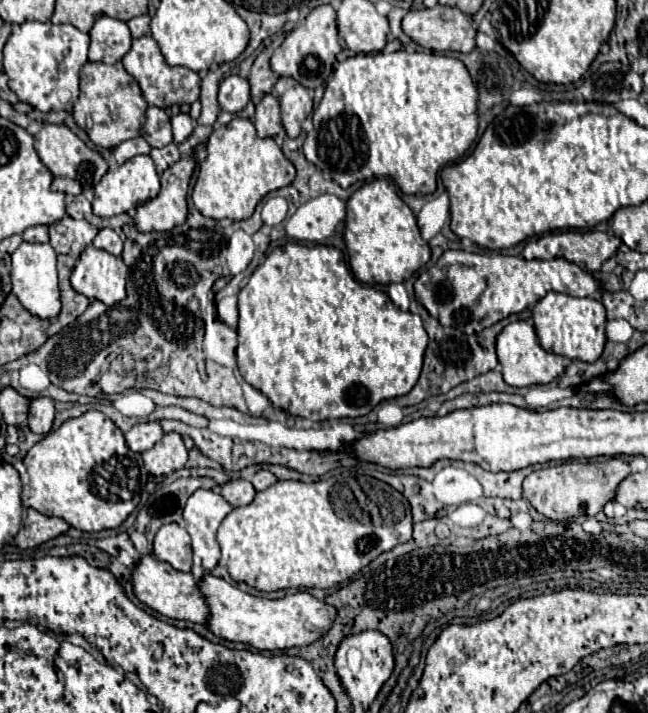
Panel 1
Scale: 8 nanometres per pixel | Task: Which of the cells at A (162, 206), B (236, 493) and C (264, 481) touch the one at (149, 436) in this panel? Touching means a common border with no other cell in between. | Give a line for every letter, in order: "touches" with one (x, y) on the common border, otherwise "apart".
A: apart
B: apart
C: apart

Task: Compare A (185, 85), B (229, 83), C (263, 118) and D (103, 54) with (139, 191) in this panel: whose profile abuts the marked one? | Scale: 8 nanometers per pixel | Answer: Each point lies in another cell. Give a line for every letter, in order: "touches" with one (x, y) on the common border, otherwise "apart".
A: apart
B: apart
C: apart
D: apart

